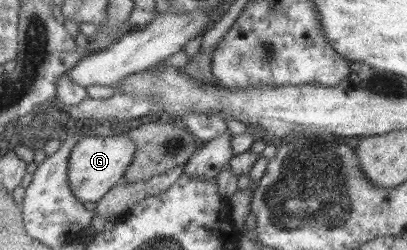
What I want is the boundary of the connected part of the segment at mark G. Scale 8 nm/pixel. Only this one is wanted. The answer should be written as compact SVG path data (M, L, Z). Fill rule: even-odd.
M123 127L106 137L99 137L96 134L81 136L68 153L70 156L68 156L66 175L68 175L68 186L72 195L82 203L98 203L115 182L121 181L124 170L128 168L134 156L134 144L125 134L125 127Z

